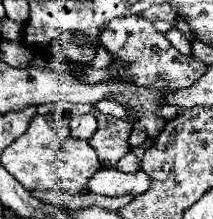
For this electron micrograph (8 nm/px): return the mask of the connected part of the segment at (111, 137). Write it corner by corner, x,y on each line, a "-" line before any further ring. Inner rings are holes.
98,113
98,129
88,139
92,149
96,149
102,167
116,167
116,163
130,151
128,137
132,125
124,119
116,119
112,115

